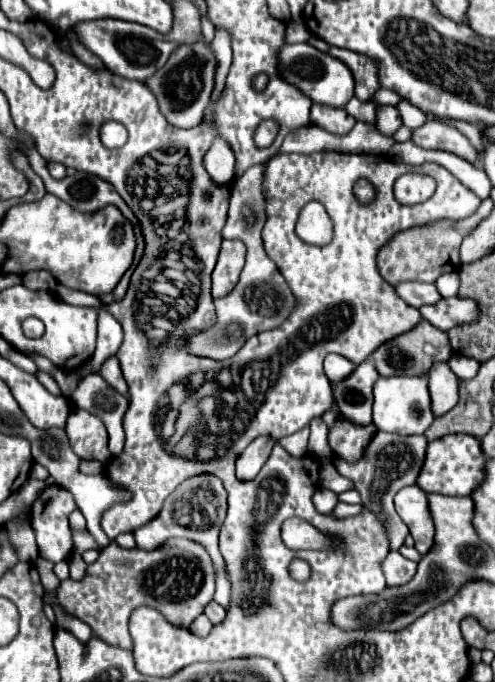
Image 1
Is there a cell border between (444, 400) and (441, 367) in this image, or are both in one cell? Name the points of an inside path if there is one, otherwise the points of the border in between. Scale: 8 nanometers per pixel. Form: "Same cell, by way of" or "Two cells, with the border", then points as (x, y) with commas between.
Same cell, by way of (441, 384)

